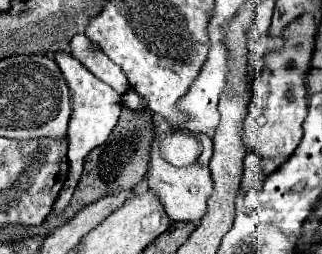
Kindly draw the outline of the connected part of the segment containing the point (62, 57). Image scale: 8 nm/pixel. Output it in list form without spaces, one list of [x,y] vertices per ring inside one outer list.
[[[58,51],[54,55],[60,71],[64,73],[64,79],[72,91],[72,105],[74,105],[74,113],[70,117],[70,125],[68,125],[68,179],[64,183],[64,189],[62,193],[58,195],[56,203],[54,203],[54,211],[62,211],[68,203],[70,203],[70,197],[76,189],[76,183],[80,179],[80,173],[82,173],[82,163],[84,163],[84,157],[88,155],[88,151],[92,151],[94,147],[102,145],[108,135],[112,133],[112,129],[116,127],[118,123],[118,117],[120,117],[120,95],[110,87],[106,85],[104,81],[100,81],[98,77],[94,77],[80,61],[76,61],[70,53],[64,53],[64,51]]]

